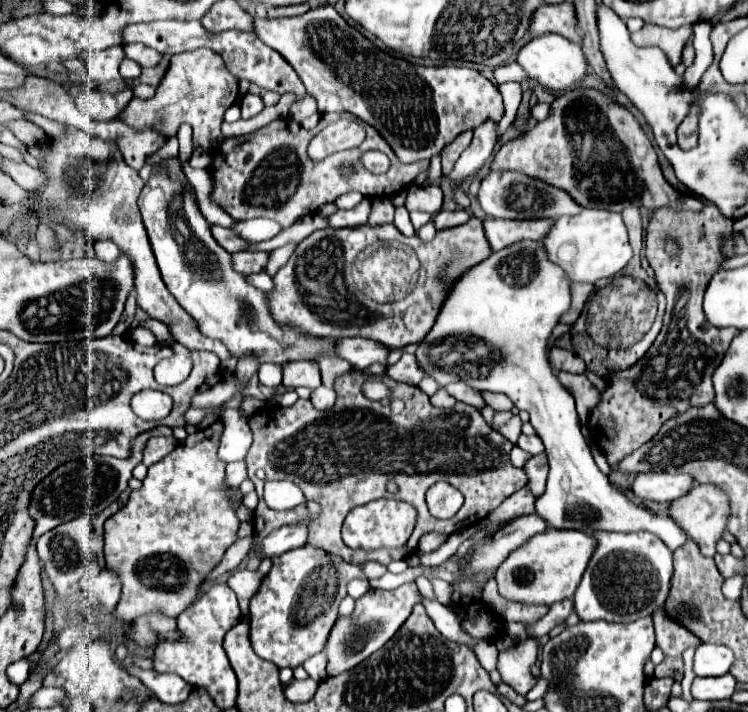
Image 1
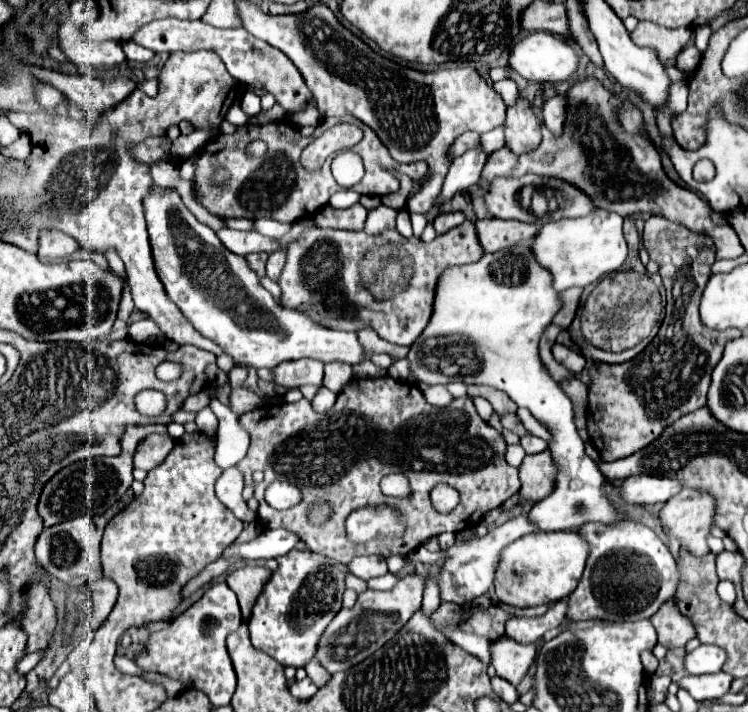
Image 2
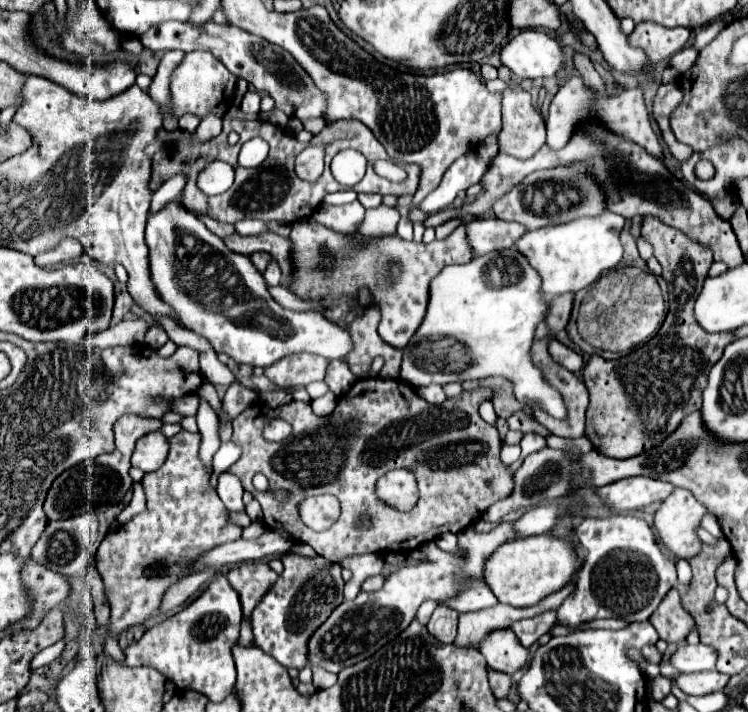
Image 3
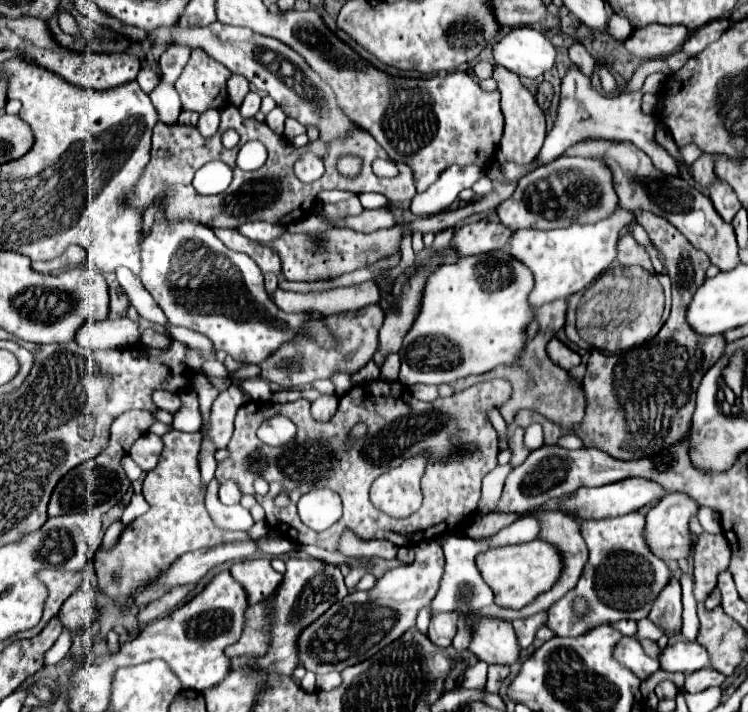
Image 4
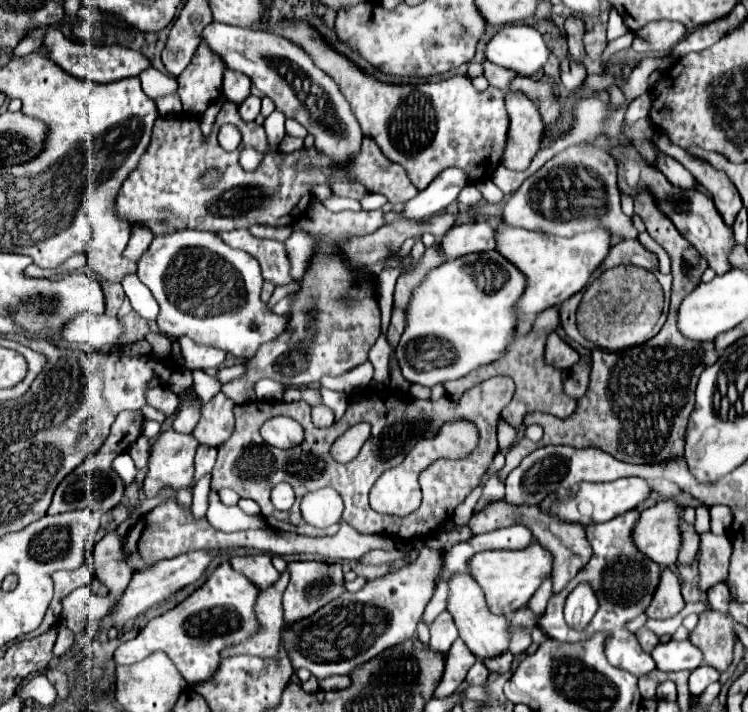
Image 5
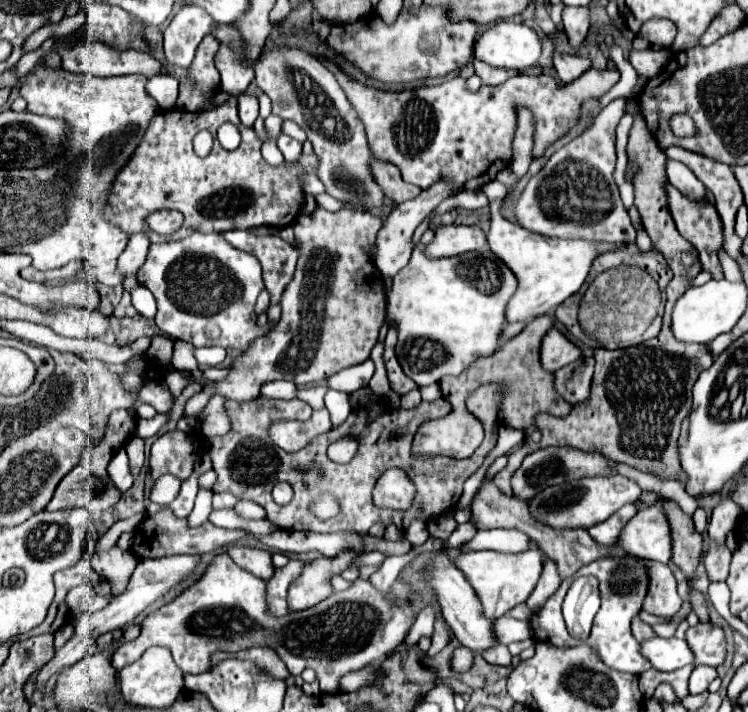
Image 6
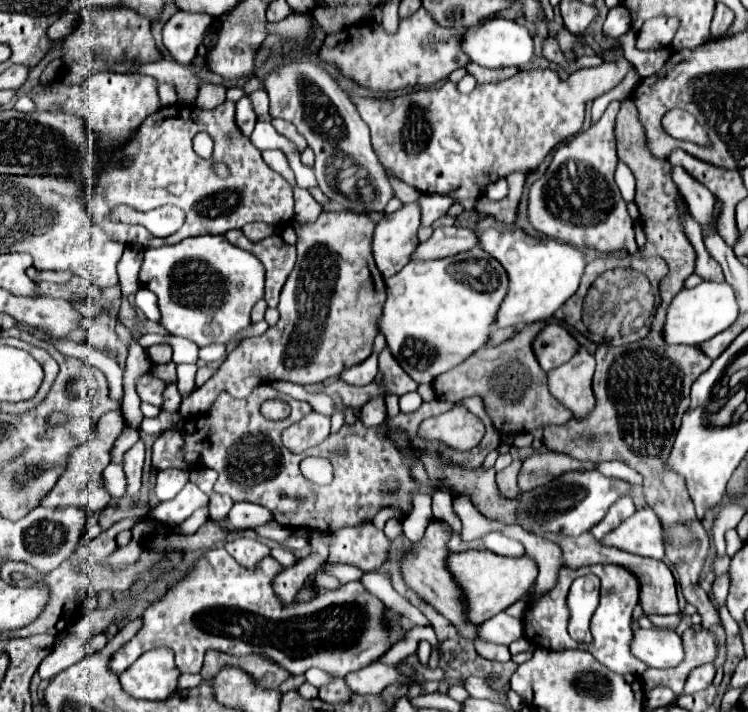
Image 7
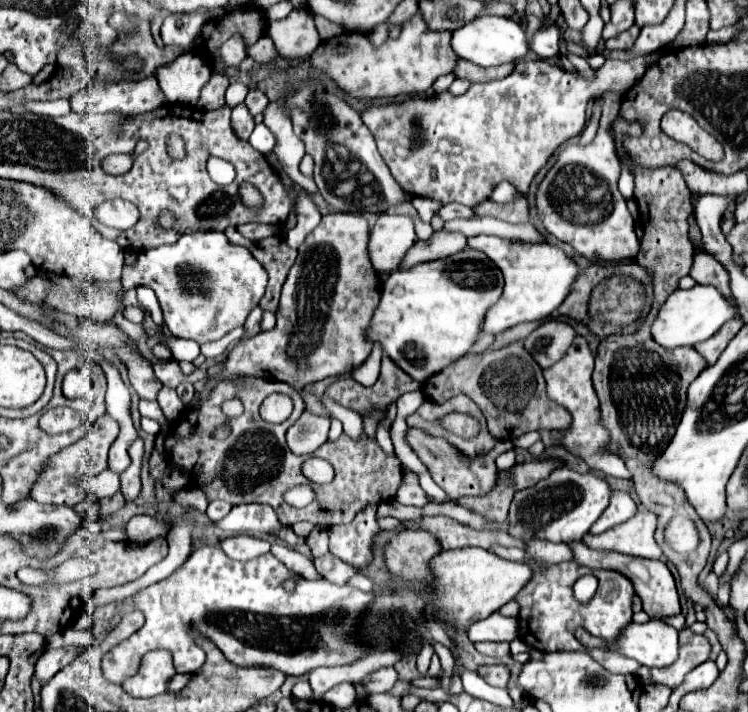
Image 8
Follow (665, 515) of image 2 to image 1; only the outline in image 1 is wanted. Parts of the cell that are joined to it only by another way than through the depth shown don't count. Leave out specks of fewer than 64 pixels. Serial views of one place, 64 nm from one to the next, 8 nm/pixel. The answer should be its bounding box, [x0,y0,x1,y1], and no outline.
[668,484,730,556]

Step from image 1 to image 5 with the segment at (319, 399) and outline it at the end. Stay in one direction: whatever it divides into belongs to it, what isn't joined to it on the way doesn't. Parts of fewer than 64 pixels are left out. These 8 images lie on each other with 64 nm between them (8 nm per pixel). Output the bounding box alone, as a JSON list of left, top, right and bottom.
[312,404,334,428]

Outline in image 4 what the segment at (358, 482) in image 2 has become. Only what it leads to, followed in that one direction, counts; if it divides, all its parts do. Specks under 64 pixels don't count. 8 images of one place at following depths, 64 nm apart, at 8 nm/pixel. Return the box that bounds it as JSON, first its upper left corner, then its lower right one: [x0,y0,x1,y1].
[214,378,512,552]

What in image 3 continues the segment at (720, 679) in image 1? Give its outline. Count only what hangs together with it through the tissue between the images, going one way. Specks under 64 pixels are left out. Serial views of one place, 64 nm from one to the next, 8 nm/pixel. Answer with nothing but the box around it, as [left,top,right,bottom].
[676,670,728,696]

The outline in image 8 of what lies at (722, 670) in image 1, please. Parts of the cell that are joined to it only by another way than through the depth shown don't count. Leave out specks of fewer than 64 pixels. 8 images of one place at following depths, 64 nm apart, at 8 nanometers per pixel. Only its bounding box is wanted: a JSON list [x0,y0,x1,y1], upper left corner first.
[612,620,678,668]

